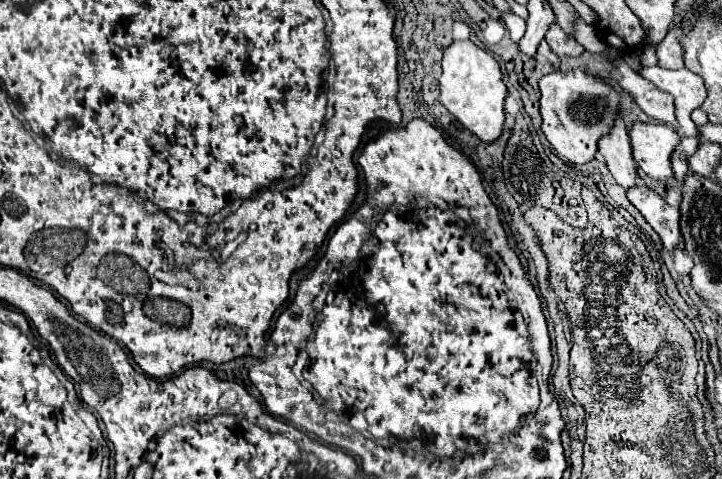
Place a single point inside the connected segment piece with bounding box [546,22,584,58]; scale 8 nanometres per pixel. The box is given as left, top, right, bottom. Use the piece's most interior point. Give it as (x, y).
(562, 46)

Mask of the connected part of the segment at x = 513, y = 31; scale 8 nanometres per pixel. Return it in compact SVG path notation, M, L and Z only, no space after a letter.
M508 14L508 16L504 18L504 22L506 22L506 26L508 26L510 38L512 38L514 42L520 42L520 38L524 36L524 34L520 34L520 16L516 16L516 14Z

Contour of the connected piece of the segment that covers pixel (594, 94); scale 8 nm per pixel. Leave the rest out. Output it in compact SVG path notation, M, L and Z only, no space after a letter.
M550 72L540 78L542 132L556 154L570 164L586 164L596 154L598 140L612 128L620 110L620 96L602 80L582 72Z

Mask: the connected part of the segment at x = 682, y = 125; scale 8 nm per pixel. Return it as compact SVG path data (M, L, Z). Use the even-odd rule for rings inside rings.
M646 68L638 70L640 76L650 80L656 88L670 92L676 100L676 118L678 118L678 132L684 136L696 136L698 128L690 120L692 110L700 108L706 98L706 88L694 72L680 68L680 70L664 70L664 68Z

